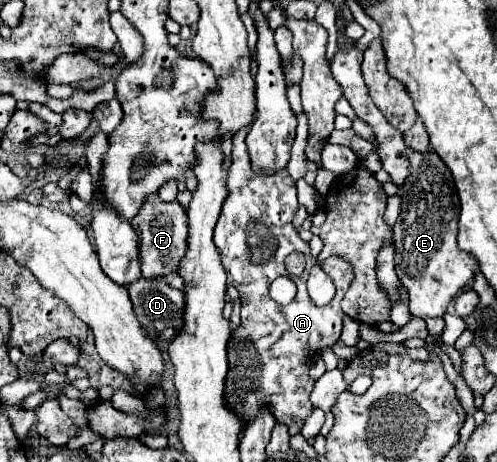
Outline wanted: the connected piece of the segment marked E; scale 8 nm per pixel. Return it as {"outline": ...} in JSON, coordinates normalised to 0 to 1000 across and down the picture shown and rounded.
{"outline":[[[821,329],[825,338],[825,377],[805,411],[809,455],[789,494],[793,528],[797,528],[797,593],[825,641],[825,680],[837,688],[889,688],[905,649],[950,610],[950,597],[962,589],[958,563],[922,537],[918,506],[922,506],[922,468],[926,468],[926,433],[913,407],[913,390],[897,355],[885,346],[881,333],[865,329],[861,338],[845,338],[845,329]]]}

